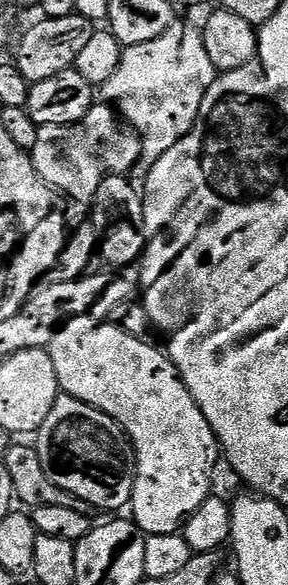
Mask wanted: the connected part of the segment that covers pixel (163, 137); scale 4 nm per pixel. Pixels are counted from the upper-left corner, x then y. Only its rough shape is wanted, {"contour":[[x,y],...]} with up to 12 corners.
{"contour":[[175,22],[122,49],[100,96],[152,166],[192,130],[219,75]]}

